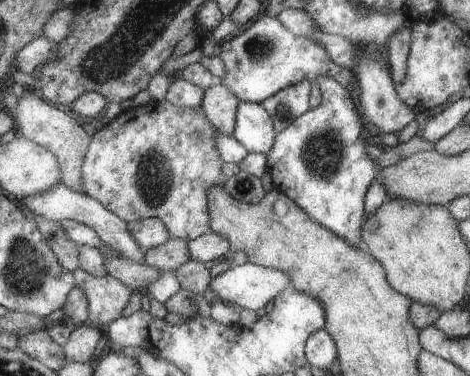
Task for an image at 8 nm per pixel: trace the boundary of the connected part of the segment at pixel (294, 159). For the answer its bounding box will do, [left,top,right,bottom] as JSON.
[266,77,382,247]

